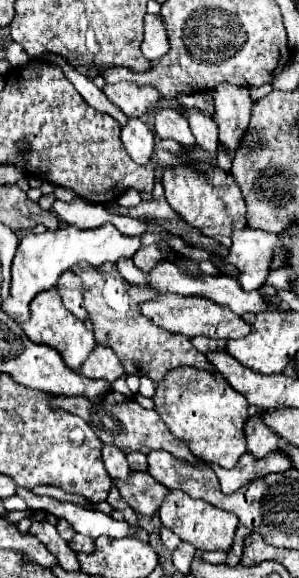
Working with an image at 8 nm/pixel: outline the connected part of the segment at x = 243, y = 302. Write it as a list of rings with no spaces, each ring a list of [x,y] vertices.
[[[119,260],[117,262],[117,270],[119,274],[133,286],[151,286],[153,290],[161,292],[161,294],[181,294],[181,296],[199,296],[199,298],[207,298],[213,300],[217,304],[225,304],[229,306],[235,314],[245,314],[245,312],[263,312],[269,310],[271,304],[265,302],[261,292],[245,292],[241,290],[241,286],[237,284],[237,280],[233,276],[195,276],[187,270],[181,270],[175,262],[159,262],[149,274],[141,272],[139,268],[135,268],[133,260]]]

